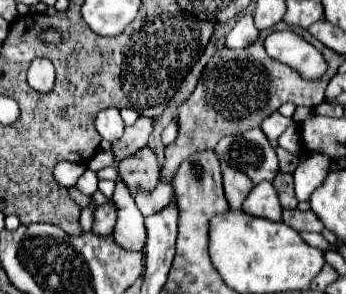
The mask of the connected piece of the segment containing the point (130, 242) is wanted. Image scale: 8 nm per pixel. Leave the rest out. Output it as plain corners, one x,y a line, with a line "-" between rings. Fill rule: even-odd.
117,180
115,194
111,196
113,206
117,206
117,222
113,226
113,238
117,246
125,250
141,250
147,240
147,230
143,224
143,214
133,202
133,196
127,186

